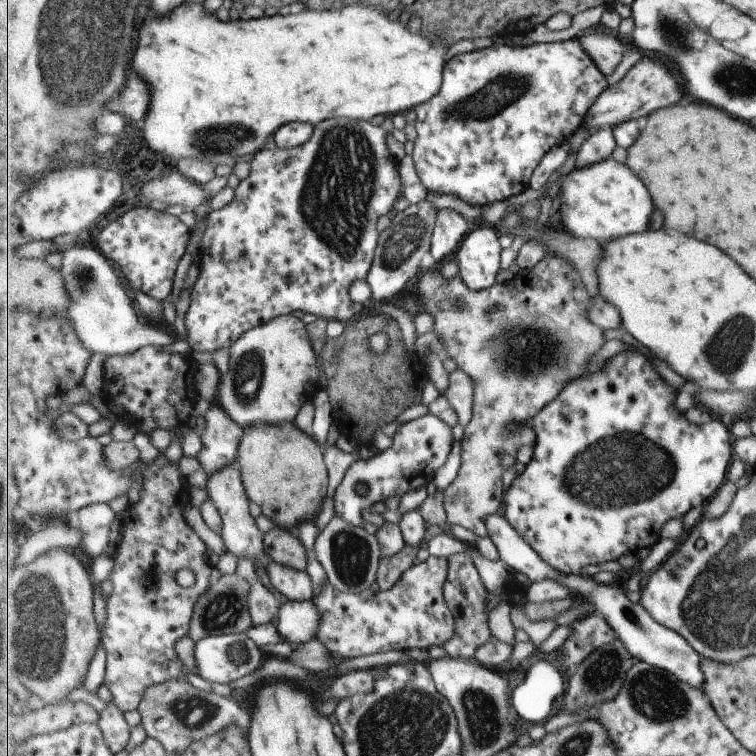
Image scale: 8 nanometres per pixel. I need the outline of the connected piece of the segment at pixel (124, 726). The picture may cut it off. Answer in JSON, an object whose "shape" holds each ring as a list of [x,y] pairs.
{"shape":[[[111,701],[106,704],[106,708],[100,714],[98,726],[104,733],[105,741],[113,754],[121,752],[129,744],[131,738],[131,726],[126,720],[126,714],[119,710],[119,706]]]}

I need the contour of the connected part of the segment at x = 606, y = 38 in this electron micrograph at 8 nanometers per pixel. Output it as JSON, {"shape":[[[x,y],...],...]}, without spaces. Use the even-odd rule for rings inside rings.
{"shape":[[[601,27],[586,30],[580,41],[585,52],[593,58],[593,64],[597,64],[605,76],[611,76],[617,70],[626,53],[625,44]]]}

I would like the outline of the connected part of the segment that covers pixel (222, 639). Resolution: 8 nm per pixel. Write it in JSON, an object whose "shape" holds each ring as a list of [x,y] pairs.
{"shape":[[[243,632],[207,636],[196,643],[194,660],[196,661],[197,674],[211,685],[215,683],[226,685],[230,681],[237,682],[262,667],[264,664],[262,649]]]}

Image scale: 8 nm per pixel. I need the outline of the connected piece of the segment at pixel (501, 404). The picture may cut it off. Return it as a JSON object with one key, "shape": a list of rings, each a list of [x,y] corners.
{"shape":[[[548,254],[541,260],[540,264],[537,264],[535,268],[529,268],[526,270],[519,269],[515,274],[515,278],[506,284],[495,284],[492,288],[486,290],[472,290],[468,285],[465,285],[461,274],[458,273],[453,280],[447,280],[443,278],[437,271],[428,271],[428,268],[421,268],[421,276],[416,284],[416,293],[418,294],[419,302],[421,302],[421,308],[424,312],[431,314],[433,318],[433,332],[437,335],[437,338],[443,341],[443,349],[447,355],[452,358],[457,367],[461,370],[465,370],[473,380],[475,380],[475,396],[473,396],[473,417],[469,424],[464,427],[464,437],[461,439],[463,443],[463,456],[461,456],[461,469],[459,470],[457,479],[449,488],[445,490],[445,508],[448,524],[464,527],[474,533],[477,538],[489,537],[489,516],[495,515],[501,504],[504,504],[503,495],[503,472],[509,467],[515,467],[518,461],[518,455],[520,454],[522,445],[521,442],[525,440],[519,440],[517,435],[509,434],[509,424],[513,422],[525,422],[540,415],[543,408],[548,407],[553,400],[556,400],[562,392],[573,382],[573,380],[581,380],[583,376],[591,376],[593,373],[588,371],[588,362],[603,348],[603,344],[607,341],[603,338],[603,331],[599,326],[593,324],[587,316],[587,310],[591,308],[591,296],[587,292],[581,276],[575,272],[575,268],[565,260],[565,258],[557,258],[553,254]]]}

